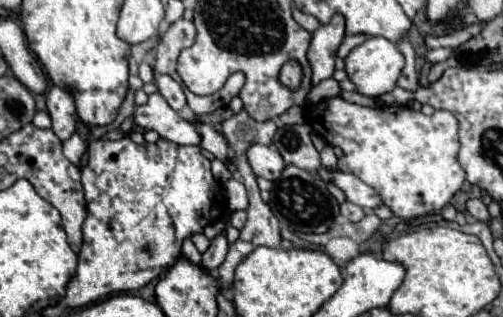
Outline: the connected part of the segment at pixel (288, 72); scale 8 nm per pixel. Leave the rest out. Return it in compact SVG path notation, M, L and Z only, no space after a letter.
M290 60L282 66L280 70L280 80L282 84L286 84L288 88L298 88L300 86L300 80L302 80L302 70L300 70L300 64Z

